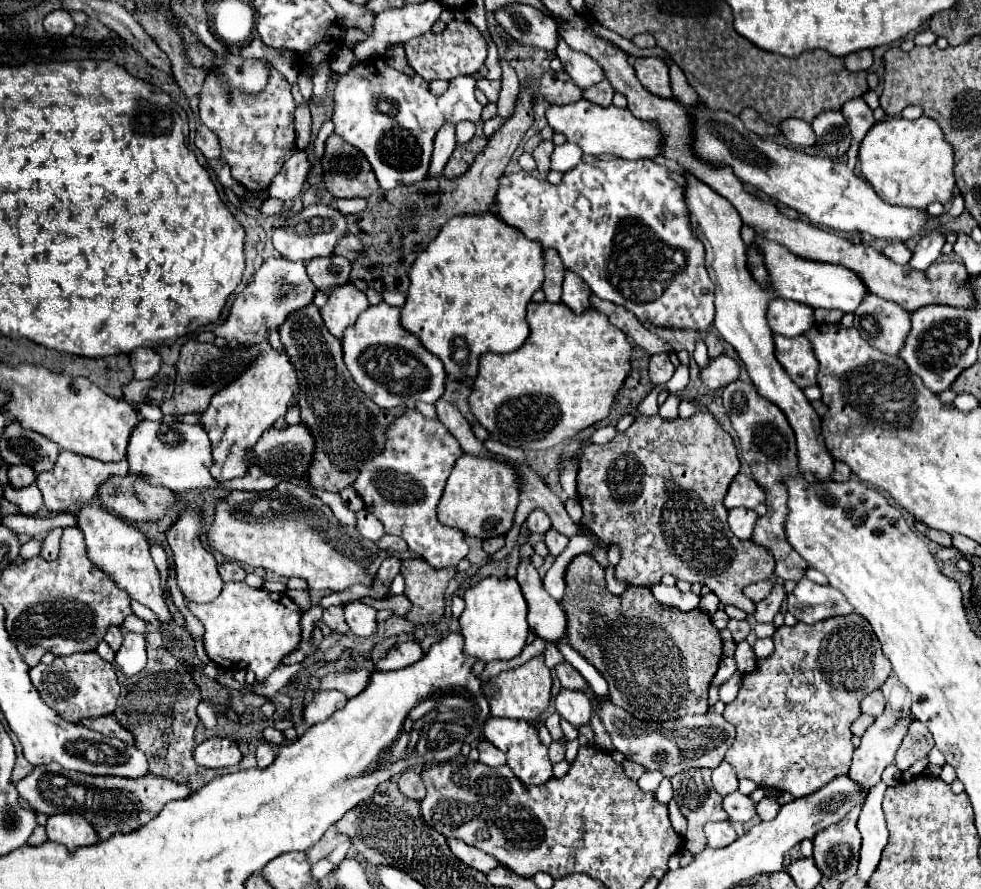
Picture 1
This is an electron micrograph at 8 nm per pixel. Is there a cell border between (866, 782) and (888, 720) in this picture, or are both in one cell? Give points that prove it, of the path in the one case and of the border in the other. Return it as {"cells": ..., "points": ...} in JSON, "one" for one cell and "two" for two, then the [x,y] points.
{"cells":"one","points":[[875,734]]}

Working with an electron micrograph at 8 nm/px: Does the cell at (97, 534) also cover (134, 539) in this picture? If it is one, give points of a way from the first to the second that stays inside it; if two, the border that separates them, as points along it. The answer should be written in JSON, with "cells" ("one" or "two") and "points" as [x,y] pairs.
{"cells":"one","points":[[104,534]]}

